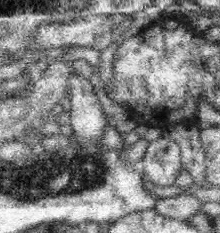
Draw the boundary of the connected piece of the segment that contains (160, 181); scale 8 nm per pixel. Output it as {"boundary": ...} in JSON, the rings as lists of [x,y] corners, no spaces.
{"boundary":[[[161,136],[148,146],[143,163],[147,180],[156,186],[170,187],[182,169],[181,149],[172,138]]]}

